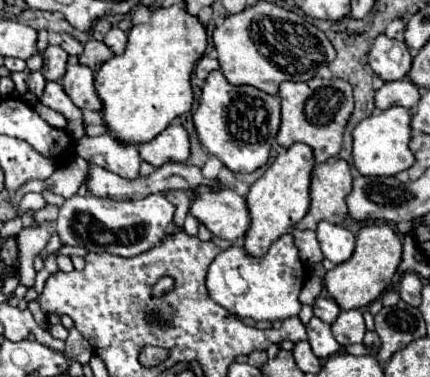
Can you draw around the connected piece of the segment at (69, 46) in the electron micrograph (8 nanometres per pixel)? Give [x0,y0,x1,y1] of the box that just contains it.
[61,33,83,55]

